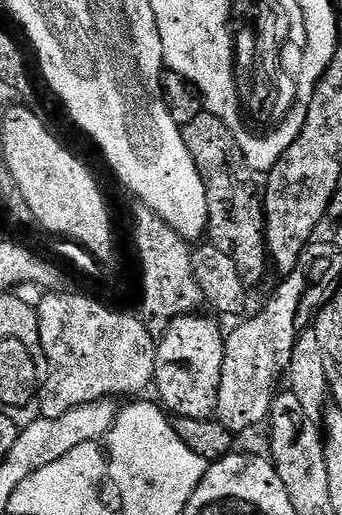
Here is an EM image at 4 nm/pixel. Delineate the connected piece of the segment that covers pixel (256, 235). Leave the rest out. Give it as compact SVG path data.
M203 112L196 115L196 119L192 119L192 123L181 126L182 138L184 139L184 147L188 147L188 155L192 155L192 163L196 163L196 171L200 171L200 179L204 179L204 191L208 195L208 223L206 228L208 230L209 244L220 247L220 251L224 251L224 255L228 255L228 259L232 259L232 263L236 263L236 271L240 271L240 279L247 287L254 287L258 285L266 277L266 269L268 273L268 254L266 252L266 210L264 208L264 197L260 192L260 185L256 180L256 174L251 169L250 164L246 161L244 151L240 151L238 146L238 137L232 131L228 131L228 127L224 127L224 123L220 119L216 119L216 115Z

